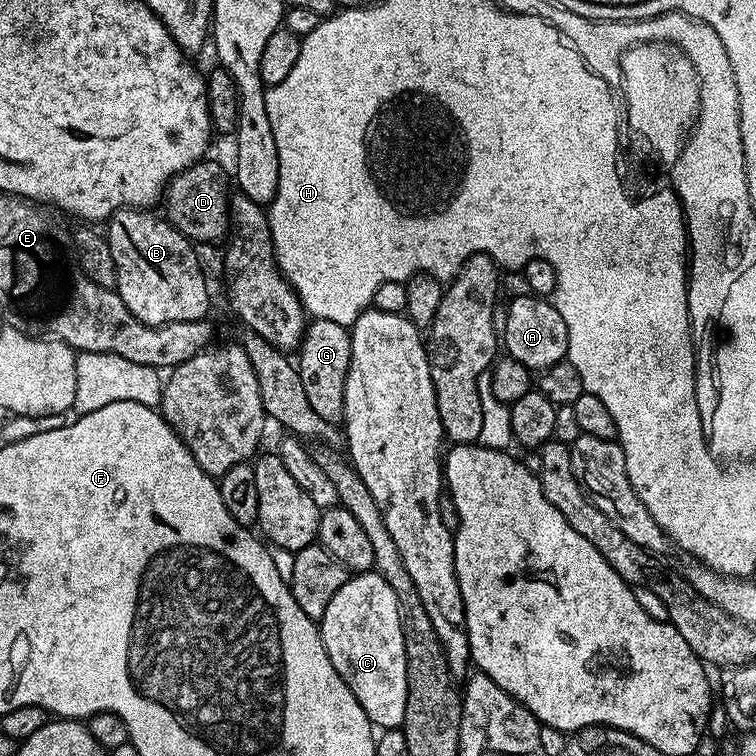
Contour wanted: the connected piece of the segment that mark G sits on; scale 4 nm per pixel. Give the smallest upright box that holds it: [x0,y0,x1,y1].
[298,320,352,425]

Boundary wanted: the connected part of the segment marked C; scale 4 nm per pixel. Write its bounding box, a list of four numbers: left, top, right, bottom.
[318,570,406,729]

